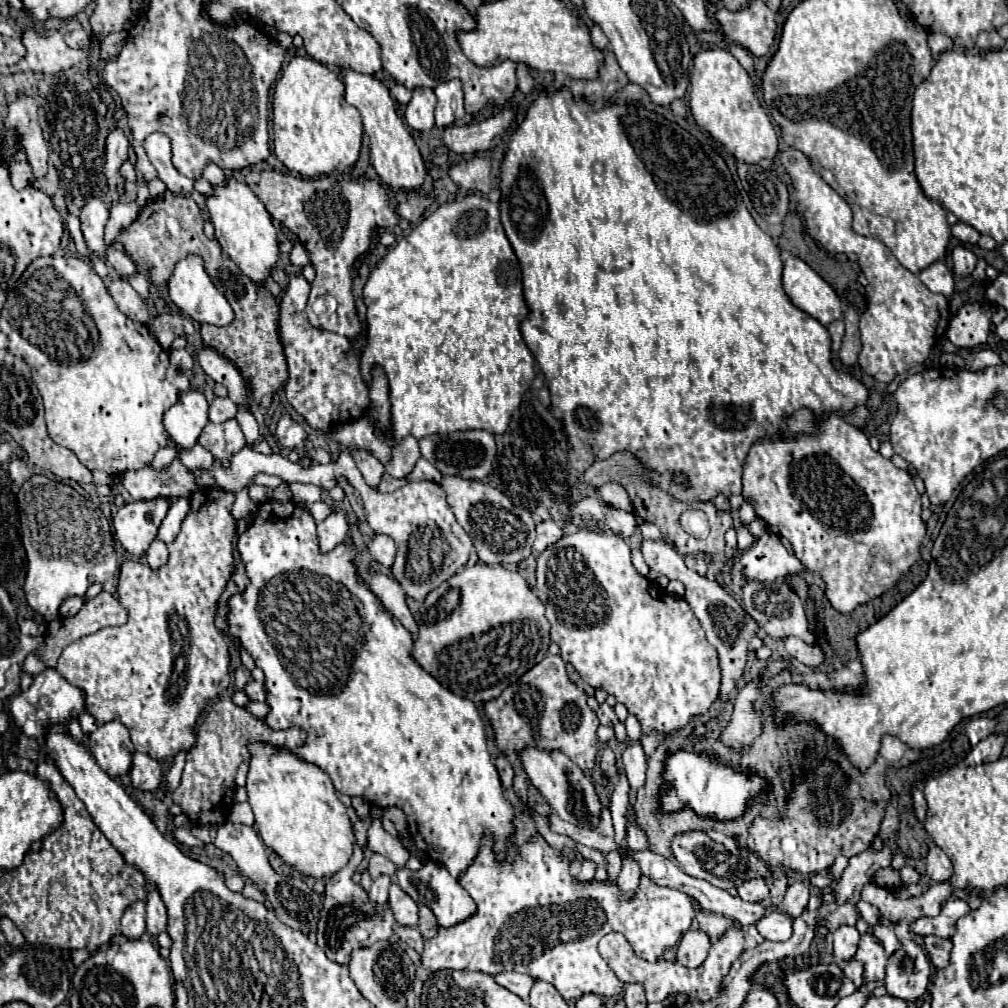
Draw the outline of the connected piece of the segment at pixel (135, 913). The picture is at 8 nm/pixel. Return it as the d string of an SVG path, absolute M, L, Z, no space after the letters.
M138 900L130 904L120 920L120 932L126 938L140 938L146 932L146 904L144 900Z

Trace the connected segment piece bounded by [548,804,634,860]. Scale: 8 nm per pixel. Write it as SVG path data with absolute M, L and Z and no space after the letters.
M608 804L602 806L602 814L600 814L600 822L598 822L598 826L594 826L594 828L590 828L590 830L586 830L586 828L578 828L578 826L568 826L568 822L560 820L556 814L550 814L548 824L550 824L550 830L552 830L552 832L564 834L564 836L572 838L576 844L594 848L594 850L598 850L598 852L608 854L608 852L614 852L614 850L616 850L616 852L620 852L622 860L624 860L624 858L630 858L630 854L634 854L634 852L626 846L626 842L616 844Z

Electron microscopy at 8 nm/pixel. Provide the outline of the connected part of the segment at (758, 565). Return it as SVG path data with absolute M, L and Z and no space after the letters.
M770 532L744 550L738 560L744 576L758 582L774 582L780 576L798 574L804 570L804 566L792 554L788 554L780 538Z

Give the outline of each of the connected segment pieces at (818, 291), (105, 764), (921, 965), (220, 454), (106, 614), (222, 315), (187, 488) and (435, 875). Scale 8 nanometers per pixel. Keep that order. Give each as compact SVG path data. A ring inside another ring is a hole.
M790 256L784 262L782 284L788 298L820 324L828 326L830 322L842 318L838 294L804 260Z
M106 722L102 726L98 726L90 736L88 736L88 748L92 752L92 756L96 758L98 766L112 778L116 776L124 776L130 772L132 766L132 754L134 754L134 746L128 734L126 726L118 726L118 722Z
M898 922L894 930L900 940L900 948L888 958L884 988L894 998L914 1002L926 992L930 980L930 960L916 942L908 922Z
M232 418L222 424L208 422L200 434L198 444L204 446L216 462L220 462L224 468L230 468L232 454L240 452L246 446L246 440L238 420Z
M100 592L94 600L84 602L82 610L80 610L76 616L72 616L72 618L62 618L62 616L60 616L60 618L52 620L52 622L48 624L46 642L44 642L44 646L38 648L38 654L40 654L40 658L46 662L46 666L54 668L56 662L58 662L58 658L60 658L60 654L62 654L62 650L64 650L68 644L72 644L74 640L78 640L78 638L82 638L82 636L86 636L86 634L92 634L92 632L96 632L96 630L100 630L100 628L120 626L120 624L124 624L124 622L126 622L126 610L120 606L120 602L118 602L114 596L108 596L108 592Z
M188 254L186 258L178 260L174 266L174 272L168 280L168 294L172 298L172 302L186 314L190 314L196 322L200 324L214 324L214 326L228 326L234 318L232 306L228 304L228 300L224 298L224 294L212 284L210 276L206 274L202 256L198 254Z
M180 454L174 462L162 470L144 466L140 470L128 470L120 476L122 486L134 500L152 500L158 496L184 496L188 498L198 490L190 470L180 462Z
M426 862L426 864L424 864L420 870L416 870L416 872L406 870L406 868L400 868L398 874L396 874L396 882L398 882L398 886L400 886L414 902L426 904L426 906L434 912L438 924L444 926L444 928L456 926L458 922L464 922L464 920L468 920L468 918L474 916L476 906L474 906L474 900L470 898L470 894L466 894L466 890L462 890L460 882L458 882L456 878L452 878L450 872L448 872L444 866L436 864L436 862Z

